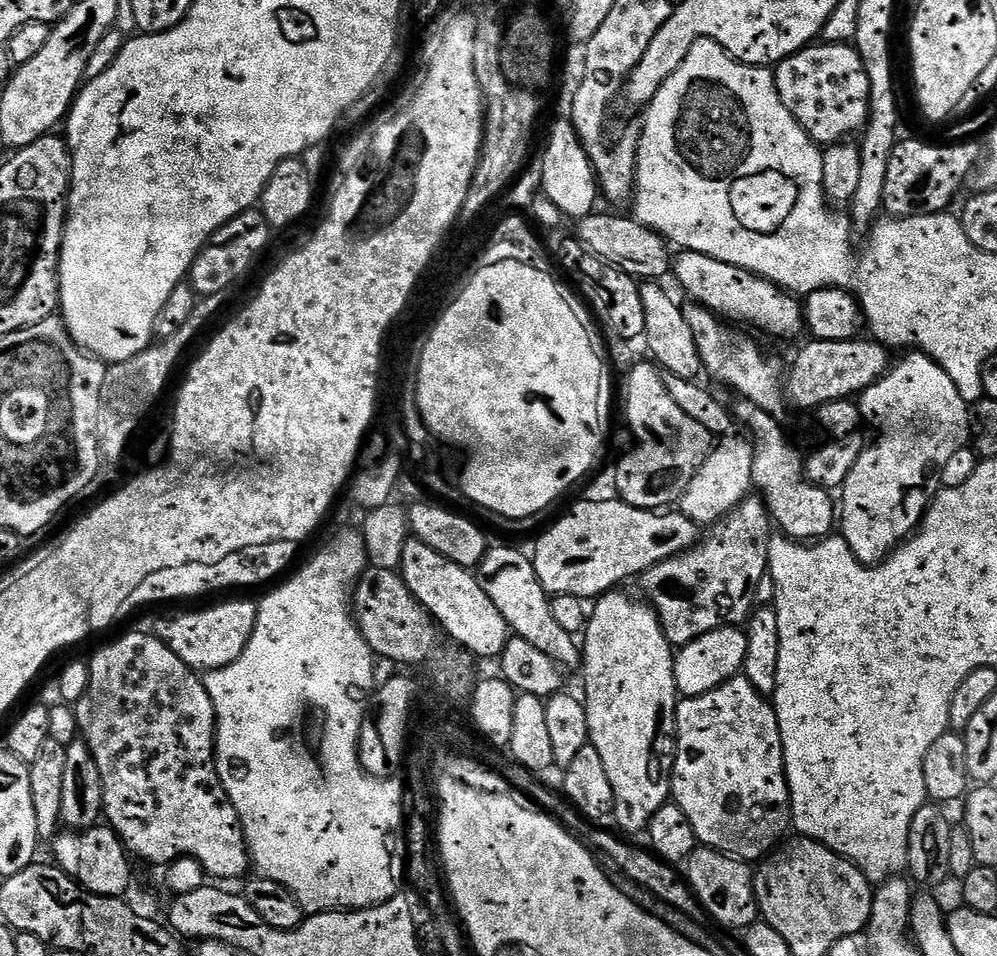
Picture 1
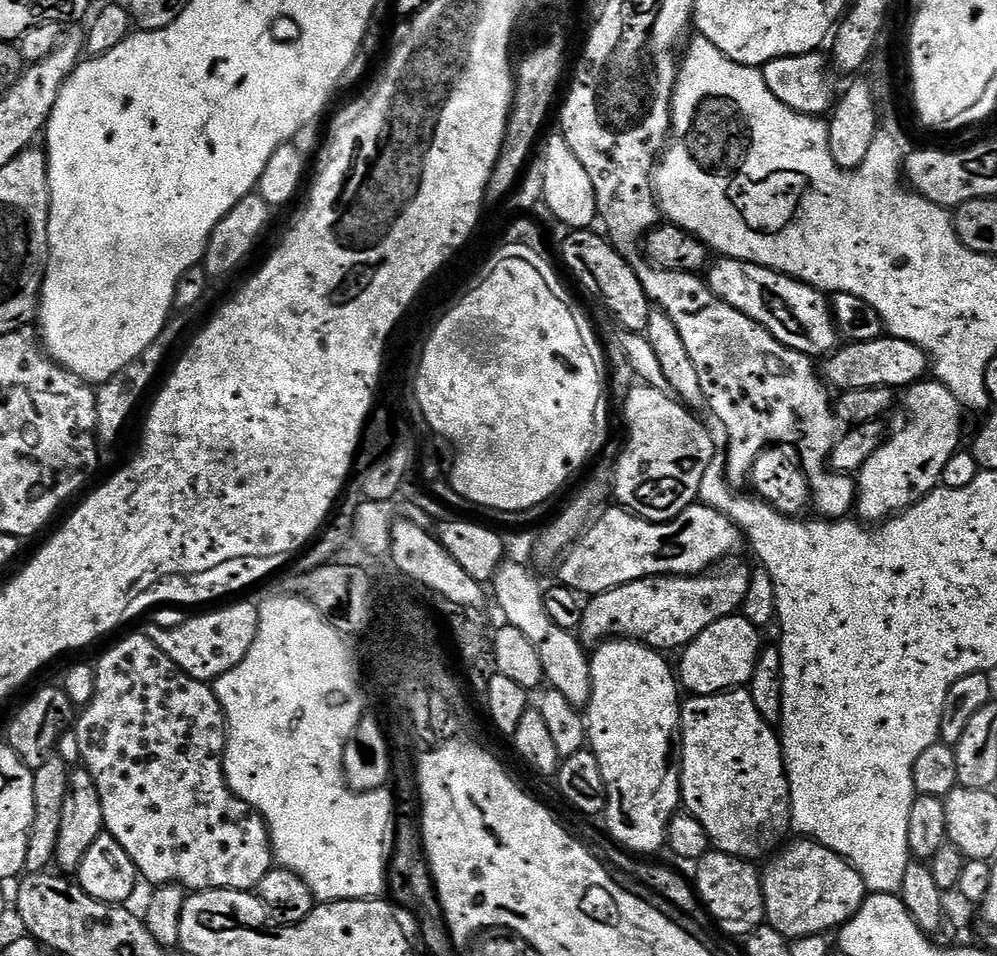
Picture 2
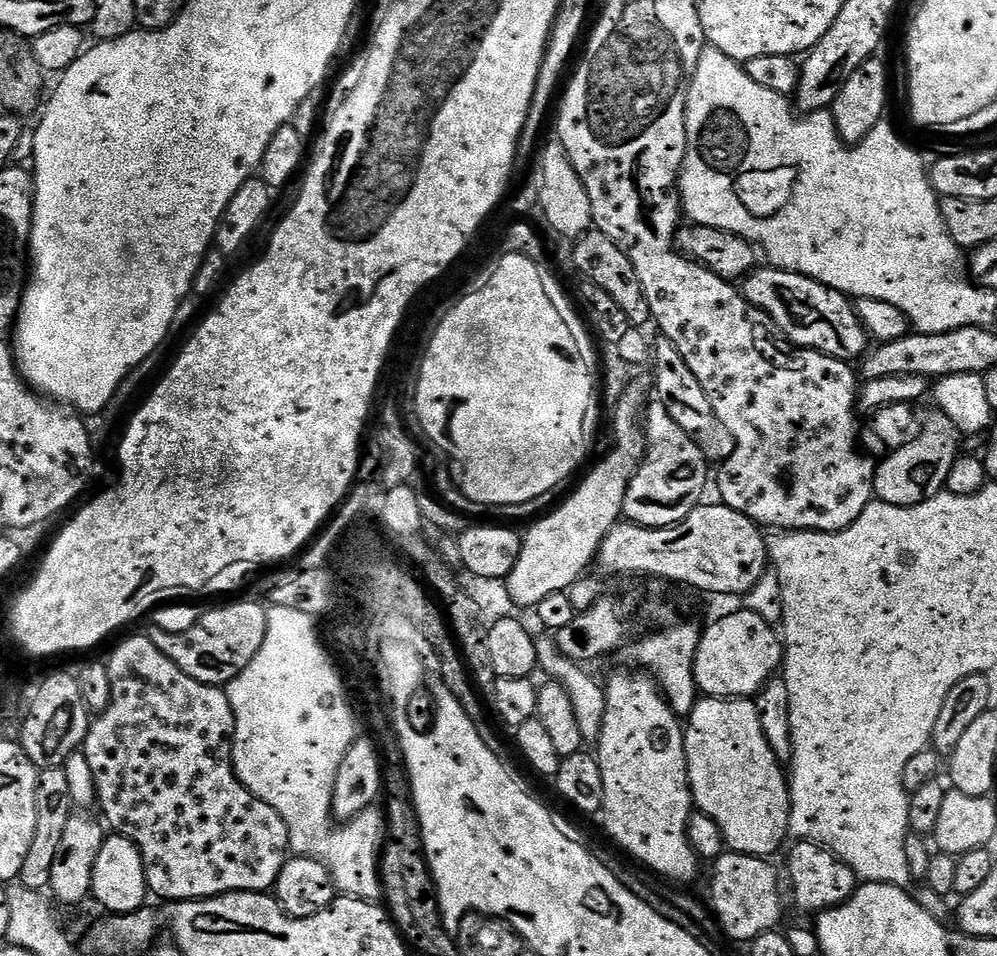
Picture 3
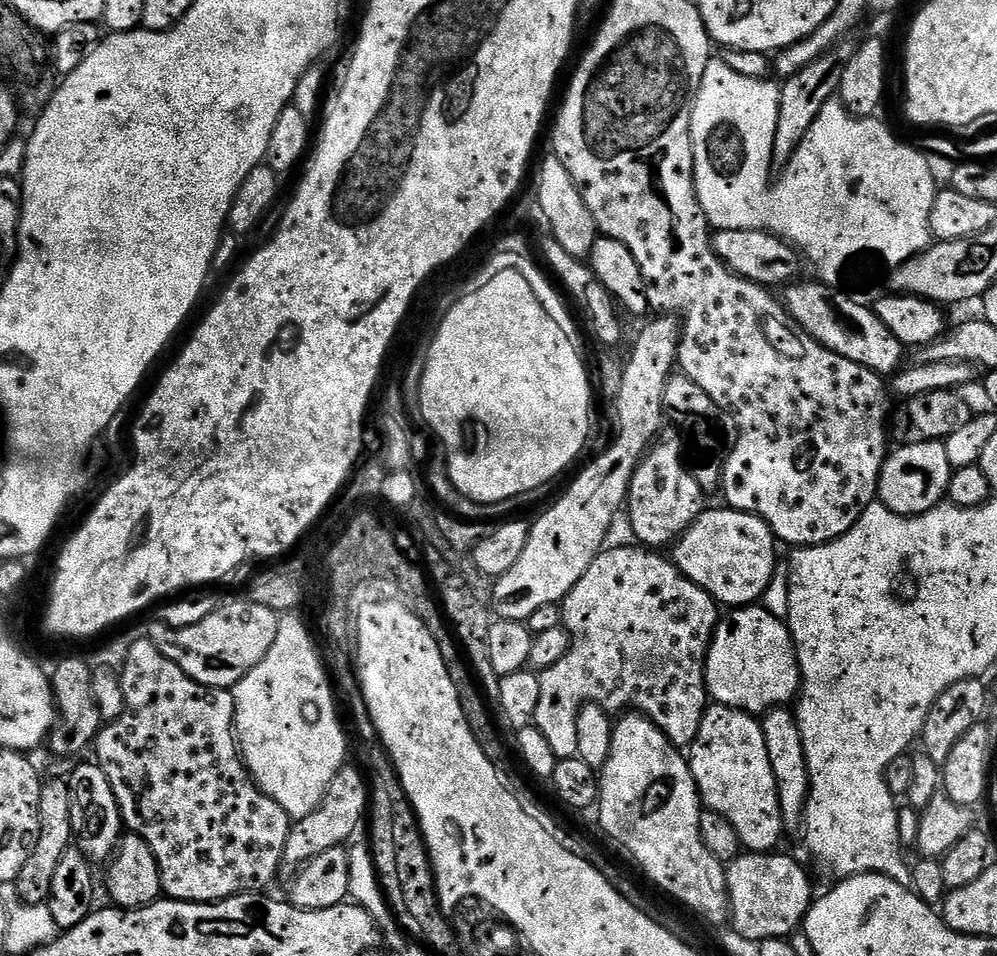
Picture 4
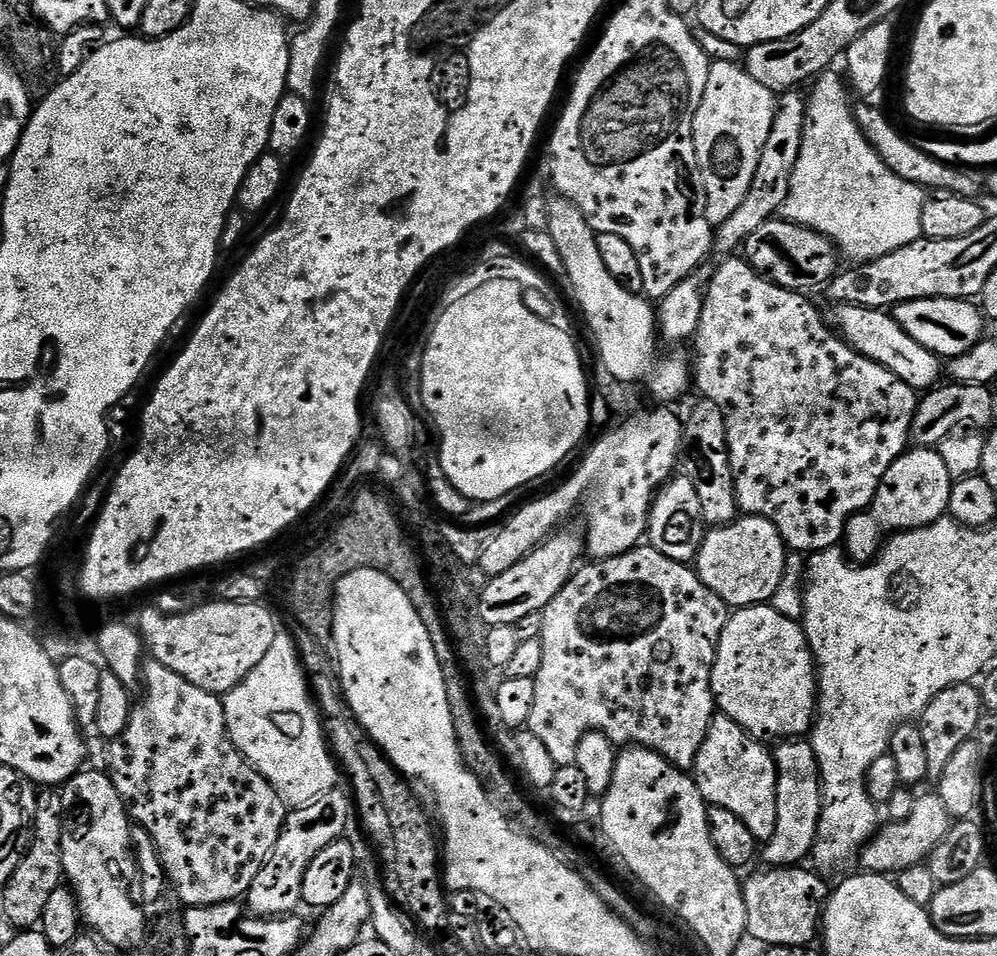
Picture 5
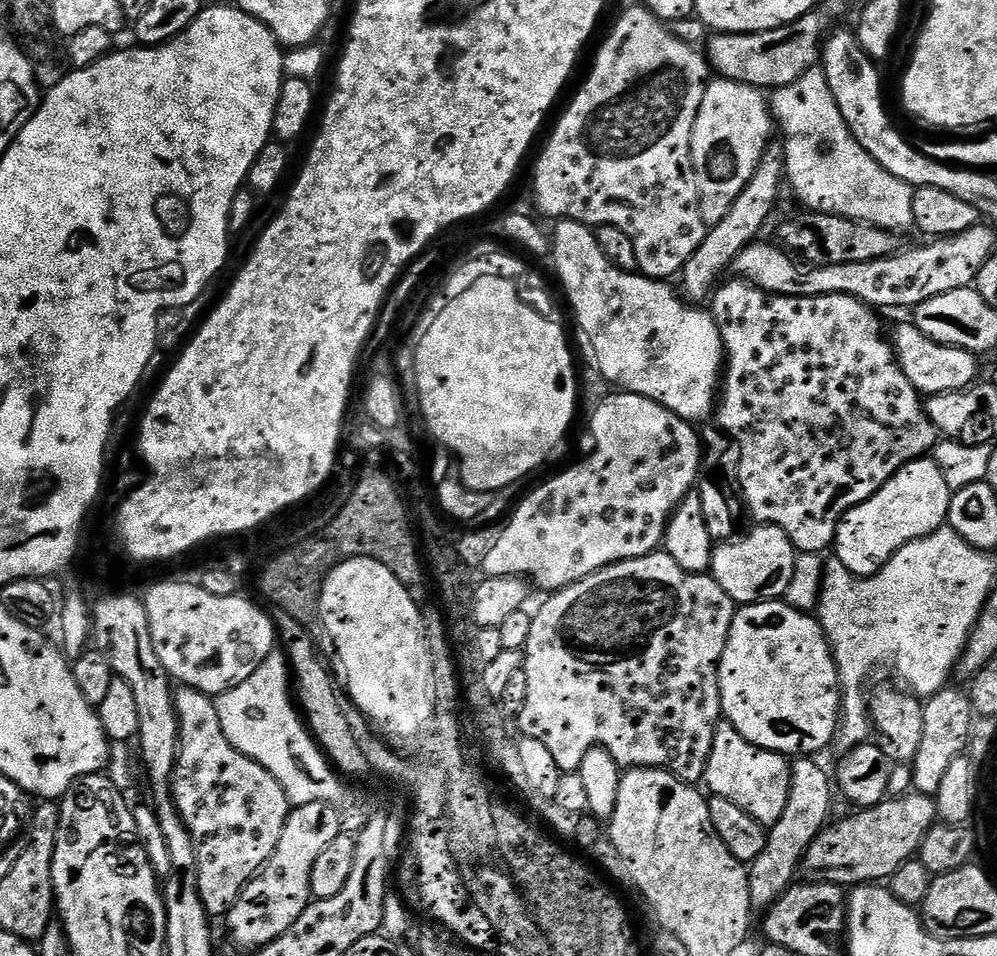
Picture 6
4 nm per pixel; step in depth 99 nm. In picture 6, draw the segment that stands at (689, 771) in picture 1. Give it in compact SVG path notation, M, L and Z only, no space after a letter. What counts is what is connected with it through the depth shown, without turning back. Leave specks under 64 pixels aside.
M721 722L714 734L714 746L710 750L703 783L708 784L707 791L711 795L727 798L734 802L734 806L742 806L750 818L769 829L776 825L778 818L782 818L782 810L786 810L791 773L789 757L746 742L746 738L742 738L732 724Z

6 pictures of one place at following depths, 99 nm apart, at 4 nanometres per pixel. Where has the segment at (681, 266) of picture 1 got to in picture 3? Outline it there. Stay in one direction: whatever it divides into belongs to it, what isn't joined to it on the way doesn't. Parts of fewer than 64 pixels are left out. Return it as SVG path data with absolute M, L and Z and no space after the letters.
M771 266L757 267L742 281L744 299L753 308L761 308L771 318L777 332L789 344L809 348L823 356L856 362L869 351L868 331L860 325L853 301L843 292L797 272L785 272Z

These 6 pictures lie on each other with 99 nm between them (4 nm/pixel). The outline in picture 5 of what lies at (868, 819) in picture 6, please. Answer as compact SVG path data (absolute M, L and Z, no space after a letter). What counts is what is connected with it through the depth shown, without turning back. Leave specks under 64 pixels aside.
M921 795L917 799L914 814L910 814L910 818L888 822L877 827L876 833L864 845L858 856L859 863L864 863L863 867L869 872L881 874L898 874L910 866L923 864L934 850L934 846L938 846L938 842L946 838L953 823L954 818L946 810L946 802L942 802L940 795Z

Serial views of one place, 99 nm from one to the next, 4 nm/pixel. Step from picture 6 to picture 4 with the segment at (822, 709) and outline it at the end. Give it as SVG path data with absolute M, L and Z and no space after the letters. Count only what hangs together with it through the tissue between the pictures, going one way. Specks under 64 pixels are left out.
M740 606L732 612L723 617L717 623L716 632L712 635L712 644L708 647L704 658L704 681L708 687L709 697L715 703L724 704L728 708L737 708L739 712L746 712L749 714L763 714L770 711L771 708L779 708L781 706L788 706L799 697L800 694L800 667L798 666L798 658L796 657L796 647L792 641L792 635L788 629L787 623L783 619L775 617L770 614L763 606Z

